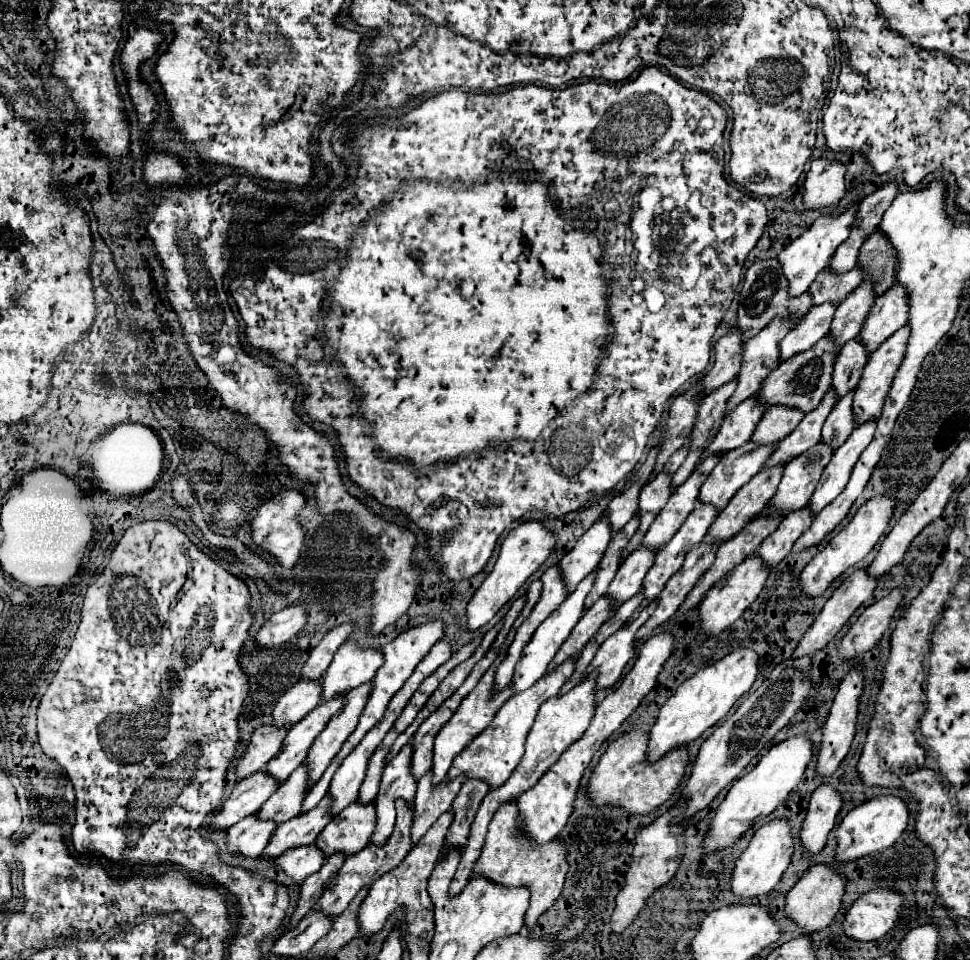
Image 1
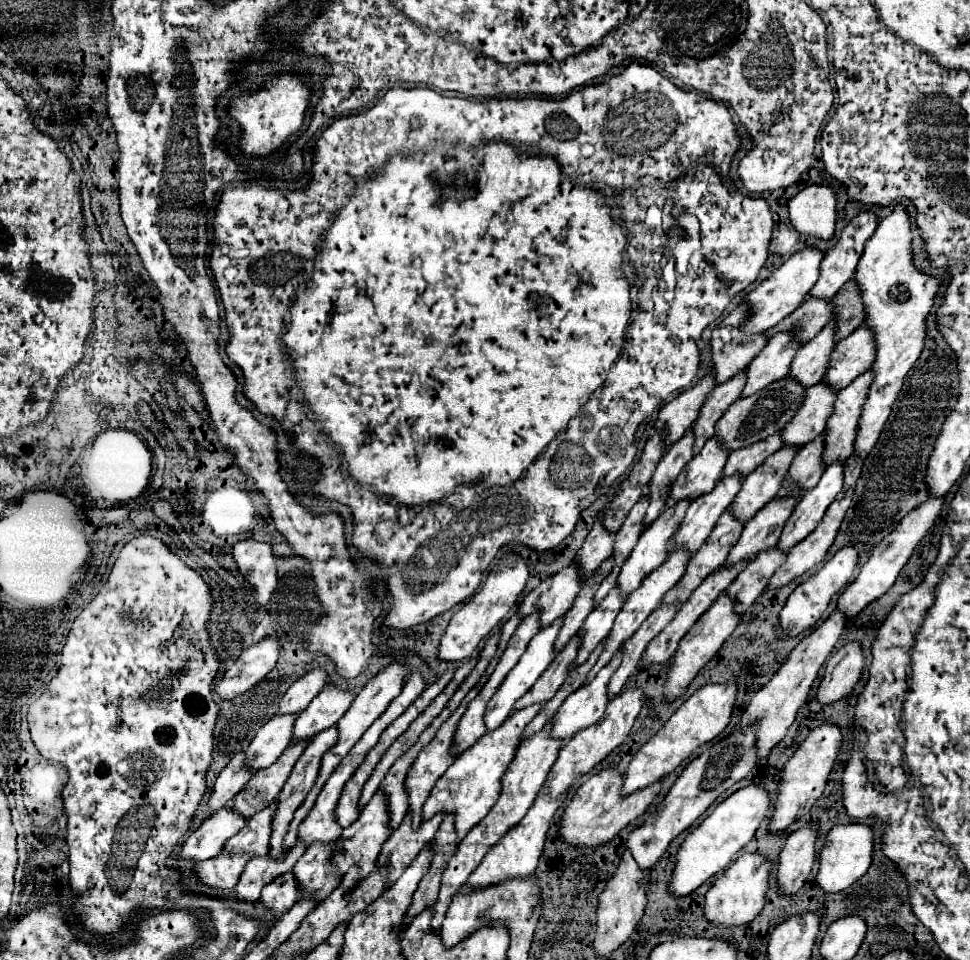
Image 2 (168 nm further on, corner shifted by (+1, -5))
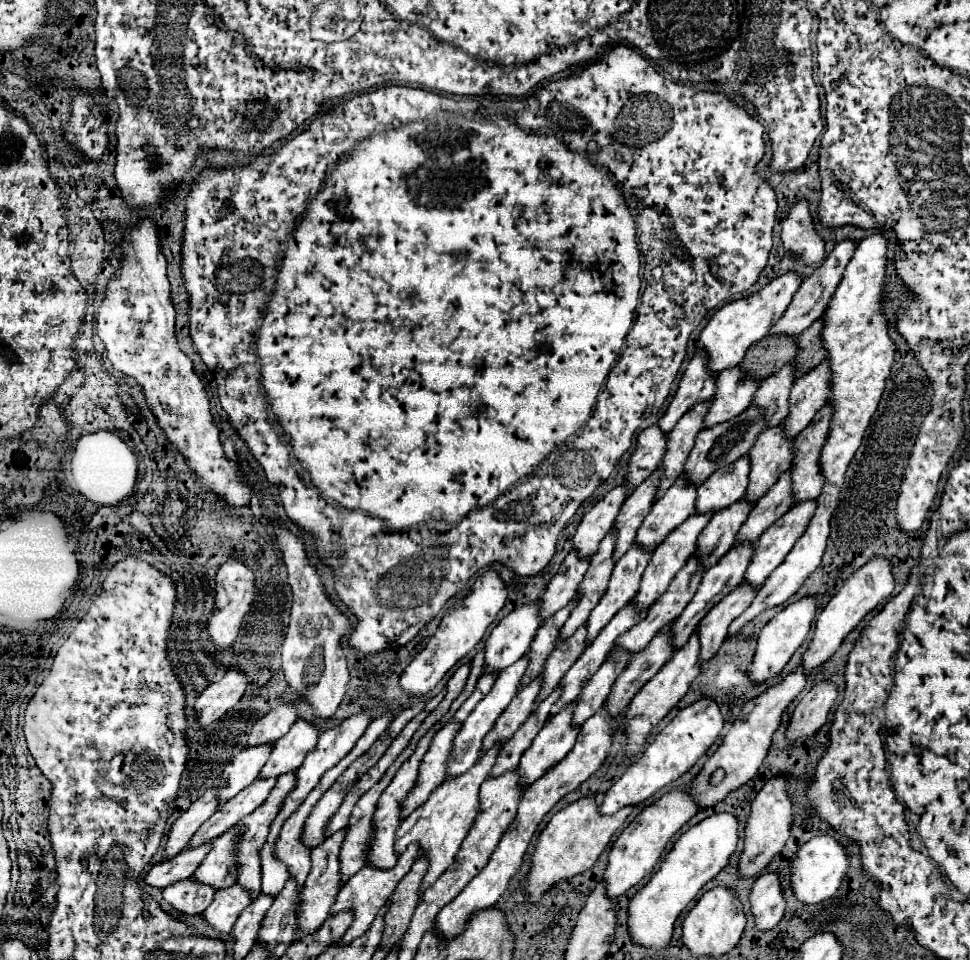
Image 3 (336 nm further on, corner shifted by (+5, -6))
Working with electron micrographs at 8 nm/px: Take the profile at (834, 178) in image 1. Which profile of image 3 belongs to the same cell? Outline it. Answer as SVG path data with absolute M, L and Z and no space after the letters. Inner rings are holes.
M800 200L788 212L782 224L782 246L788 254L802 258L804 264L814 264L824 258L824 240L814 228L814 218L810 214L808 200Z

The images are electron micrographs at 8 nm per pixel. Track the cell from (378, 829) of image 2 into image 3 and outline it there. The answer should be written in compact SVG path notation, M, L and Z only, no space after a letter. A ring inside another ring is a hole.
M348 828L338 830L332 836L328 836L322 844L318 844L316 850L312 850L312 870L304 882L304 910L300 908L300 934L296 938L304 936L304 932L314 932L314 928L320 928L320 924L324 924L324 920L330 916L336 896L342 890L340 848L346 834L348 834Z

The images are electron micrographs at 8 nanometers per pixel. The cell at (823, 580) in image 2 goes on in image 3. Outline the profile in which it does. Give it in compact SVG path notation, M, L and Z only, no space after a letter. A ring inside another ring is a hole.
M804 596L800 600L796 600L794 604L788 604L784 610L780 610L760 632L758 636L758 648L756 648L756 656L754 662L748 668L748 674L752 680L756 682L764 682L776 674L782 672L782 668L786 666L786 662L790 660L790 656L800 648L800 644L804 642L810 624L816 616L818 610L818 596Z

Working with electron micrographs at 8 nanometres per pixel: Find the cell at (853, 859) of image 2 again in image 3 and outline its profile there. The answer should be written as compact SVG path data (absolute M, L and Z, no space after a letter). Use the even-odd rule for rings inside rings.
M818 834L812 840L808 840L798 852L796 858L790 860L790 872L792 872L792 890L796 894L796 898L800 902L806 904L816 904L822 900L828 900L830 896L834 896L838 892L838 888L842 886L848 868L850 868L850 854L846 850L844 844L840 844L836 838L826 836L826 834Z

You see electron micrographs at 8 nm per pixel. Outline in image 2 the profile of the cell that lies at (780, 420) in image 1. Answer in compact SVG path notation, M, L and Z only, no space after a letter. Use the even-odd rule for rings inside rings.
M776 433L776 435L770 435L768 439L752 445L752 447L744 447L740 451L734 451L728 455L728 463L724 465L724 475L748 477L754 467L764 463L764 459L768 459L768 455L776 453L780 447L782 447L782 439L780 439L780 433Z

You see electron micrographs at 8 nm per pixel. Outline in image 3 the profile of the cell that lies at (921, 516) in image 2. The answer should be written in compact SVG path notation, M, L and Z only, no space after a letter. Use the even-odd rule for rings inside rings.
M884 556L872 558L868 564L858 568L846 582L844 586L832 596L832 600L824 606L824 610L816 618L816 628L814 628L814 638L810 648L804 652L802 664L806 670L814 670L820 664L824 664L842 644L844 636L878 604L882 604L894 590L894 574L892 574L892 564Z

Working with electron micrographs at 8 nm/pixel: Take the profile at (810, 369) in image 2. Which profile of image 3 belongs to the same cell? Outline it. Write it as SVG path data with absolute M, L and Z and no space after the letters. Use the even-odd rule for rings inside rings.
M790 362L780 372L764 378L752 404L760 404L768 412L768 426L780 424L790 410L790 390L796 382L796 364Z

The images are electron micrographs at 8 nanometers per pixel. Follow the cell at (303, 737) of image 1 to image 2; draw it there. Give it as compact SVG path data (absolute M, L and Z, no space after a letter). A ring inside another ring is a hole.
M298 743L296 747L288 747L274 765L266 767L264 771L254 773L252 779L248 781L248 787L244 787L244 791L240 791L240 795L236 795L236 799L232 801L232 809L240 817L250 819L254 813L258 813L264 807L268 807L270 803L274 803L278 793L282 791L294 763L302 755L304 747L306 747L304 743Z

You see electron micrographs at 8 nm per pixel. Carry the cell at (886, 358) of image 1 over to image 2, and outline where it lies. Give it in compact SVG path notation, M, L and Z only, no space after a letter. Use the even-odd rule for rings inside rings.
M866 371L864 375L856 377L848 387L838 391L836 407L832 407L832 415L828 417L824 429L824 467L832 463L844 463L850 457L858 417L862 413L870 381L872 373Z

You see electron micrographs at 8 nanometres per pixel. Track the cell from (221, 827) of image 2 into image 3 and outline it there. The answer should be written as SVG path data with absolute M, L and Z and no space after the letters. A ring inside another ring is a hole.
M212 842L200 844L200 846L188 846L174 858L154 864L152 870L146 874L146 882L150 886L164 888L176 880L190 878L196 872L196 868L200 866L200 862L204 860L206 852L210 852L210 848L212 848Z

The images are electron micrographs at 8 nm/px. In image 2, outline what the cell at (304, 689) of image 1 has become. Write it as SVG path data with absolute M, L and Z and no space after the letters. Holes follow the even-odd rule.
M278 715L260 727L256 737L244 751L248 769L258 771L258 769L266 769L272 763L276 763L282 751L290 745L294 719L296 715Z

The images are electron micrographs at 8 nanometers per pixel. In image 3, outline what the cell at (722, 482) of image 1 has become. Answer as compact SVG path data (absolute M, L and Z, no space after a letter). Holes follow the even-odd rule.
M704 512L704 514L692 514L692 516L688 516L688 520L684 520L684 524L680 524L680 528L674 528L674 530L666 536L666 540L654 550L654 556L652 556L650 564L646 566L646 570L644 570L640 590L638 590L638 594L634 596L634 600L636 600L636 604L638 604L640 608L650 606L654 600L658 600L658 598L668 590L668 586L670 586L672 578L676 576L676 572L688 562L688 558L692 556L692 552L696 552L698 536L702 534L702 530L706 528L706 524L710 522L712 514L714 514L714 512Z

